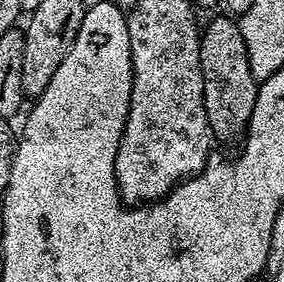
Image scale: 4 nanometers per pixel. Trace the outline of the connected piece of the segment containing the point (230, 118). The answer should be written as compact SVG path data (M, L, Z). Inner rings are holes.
M233 17L214 18L205 23L200 34L200 72L204 80L204 112L208 116L211 135L222 142L241 139L252 120L252 108L256 108L259 79L252 76L252 64L248 64L248 48L244 44L242 27Z

